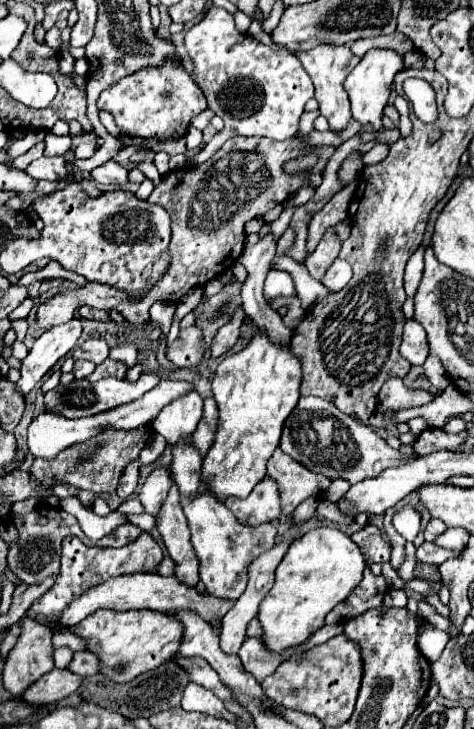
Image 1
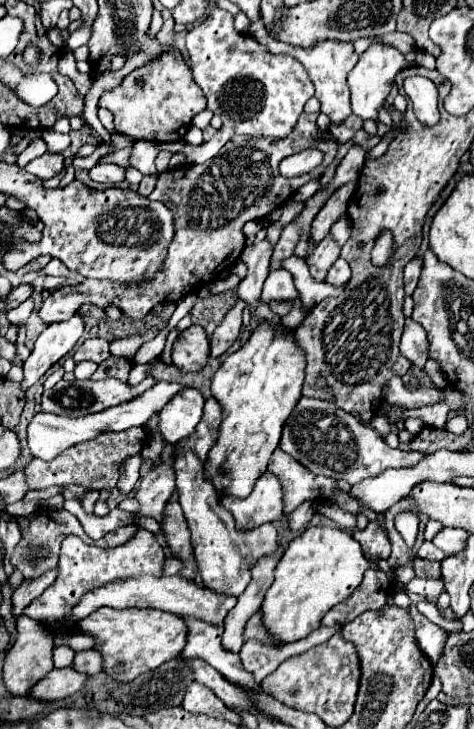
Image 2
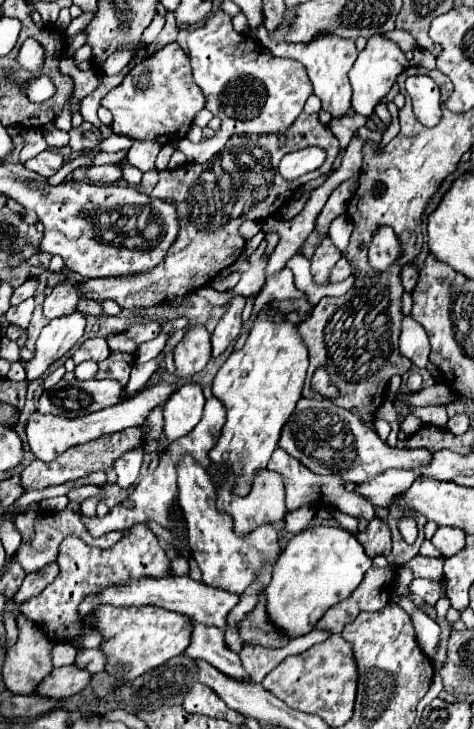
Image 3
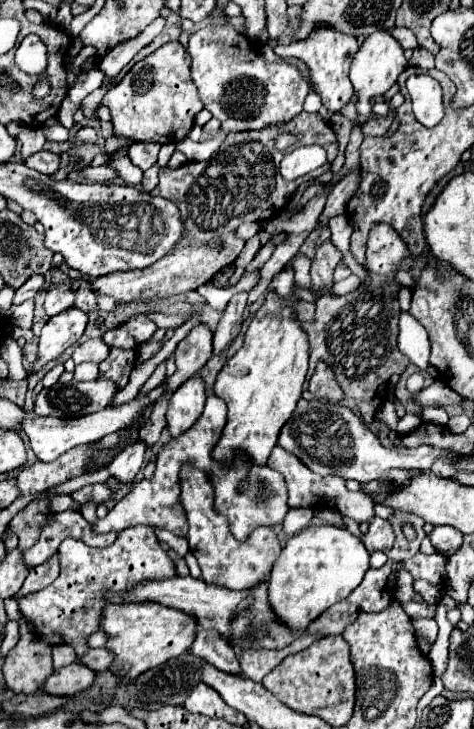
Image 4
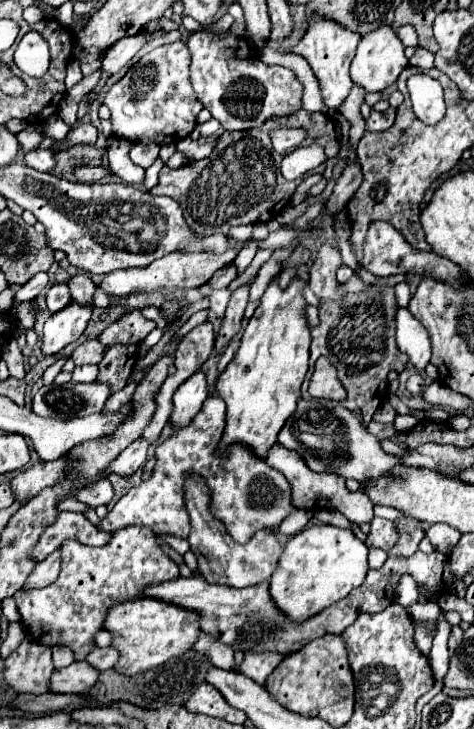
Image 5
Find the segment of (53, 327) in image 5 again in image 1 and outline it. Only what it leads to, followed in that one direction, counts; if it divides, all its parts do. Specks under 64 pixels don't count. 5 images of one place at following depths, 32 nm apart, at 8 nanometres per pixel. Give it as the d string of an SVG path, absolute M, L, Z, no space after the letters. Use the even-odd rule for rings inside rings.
M72 318L72 322L46 330L34 342L28 356L22 360L20 380L16 382L16 390L22 392L22 396L26 396L46 376L46 372L72 350L80 334L82 334L82 322L78 318Z

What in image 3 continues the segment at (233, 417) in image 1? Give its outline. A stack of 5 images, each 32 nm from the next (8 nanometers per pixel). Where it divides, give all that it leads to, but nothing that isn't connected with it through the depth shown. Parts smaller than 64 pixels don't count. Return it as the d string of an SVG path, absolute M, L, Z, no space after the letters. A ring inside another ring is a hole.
M268 306L268 312L258 314L254 320L242 350L228 356L212 382L212 394L226 408L226 422L220 438L208 454L212 460L208 474L214 478L214 482L220 482L220 476L232 470L236 476L232 492L236 496L250 492L254 474L266 468L272 452L278 446L280 430L302 396L306 368L308 350L298 334L298 326L286 322L282 314Z

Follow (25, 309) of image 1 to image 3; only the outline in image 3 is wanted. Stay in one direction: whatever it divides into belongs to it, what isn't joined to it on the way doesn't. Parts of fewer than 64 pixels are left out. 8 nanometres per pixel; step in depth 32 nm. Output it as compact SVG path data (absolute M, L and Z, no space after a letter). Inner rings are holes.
M31 297L16 307L10 307L10 309L5 314L5 317L10 324L14 324L23 329L27 329L31 321L34 308L35 302Z

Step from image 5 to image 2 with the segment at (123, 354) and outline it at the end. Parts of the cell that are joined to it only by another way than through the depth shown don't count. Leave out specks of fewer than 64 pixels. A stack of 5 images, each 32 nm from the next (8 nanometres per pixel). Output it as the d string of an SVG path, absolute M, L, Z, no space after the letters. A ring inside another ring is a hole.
M110 356L108 360L104 360L104 362L98 366L98 370L94 372L92 378L108 378L108 376L112 376L112 378L118 378L118 380L126 382L130 368L132 368L132 366L130 366L128 360L124 360L124 358L112 358L112 356Z

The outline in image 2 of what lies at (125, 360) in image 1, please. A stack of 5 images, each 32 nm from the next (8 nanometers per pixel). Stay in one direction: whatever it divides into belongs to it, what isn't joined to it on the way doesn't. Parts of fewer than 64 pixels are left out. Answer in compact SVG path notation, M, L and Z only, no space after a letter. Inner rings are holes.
M152 328L144 336L128 336L122 340L114 340L114 342L110 342L110 354L114 358L126 358L128 362L134 362L134 354L142 346L142 342L148 342L154 336L156 336L156 328Z

